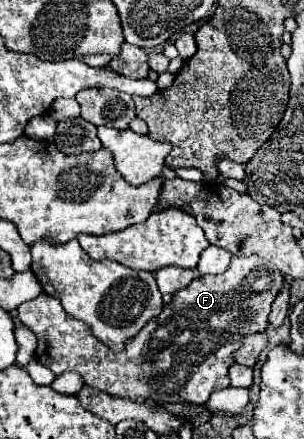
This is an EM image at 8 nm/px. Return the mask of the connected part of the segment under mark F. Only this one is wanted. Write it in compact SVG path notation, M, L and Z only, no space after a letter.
M258 255L248 257L234 257L230 267L222 275L202 275L194 279L186 289L180 289L172 303L162 309L162 313L144 325L142 333L136 339L126 343L124 353L114 353L102 341L98 341L90 327L62 309L60 301L52 295L40 293L36 299L26 301L18 307L18 319L28 325L38 337L38 355L46 357L44 363L56 373L62 375L64 371L78 371L86 385L96 387L104 393L128 397L128 399L152 399L156 405L170 405L170 403L196 403L202 405L210 399L214 389L224 389L230 385L228 367L234 363L234 353L240 347L244 335L262 333L268 327L268 315L272 301L276 299L278 291L282 289L282 273L266 259Z

